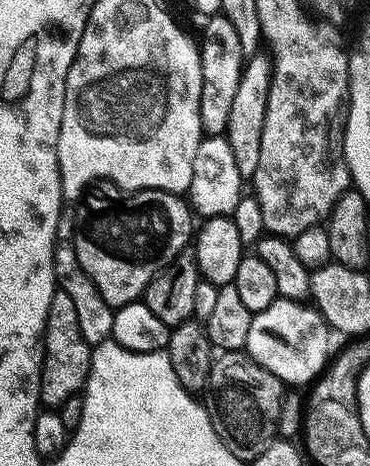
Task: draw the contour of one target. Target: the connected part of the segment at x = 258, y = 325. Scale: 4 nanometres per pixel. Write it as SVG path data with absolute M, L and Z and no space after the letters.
M277 298L268 309L254 312L252 329L248 329L245 352L268 373L286 385L310 385L326 370L331 358L332 328L318 308L306 301Z

